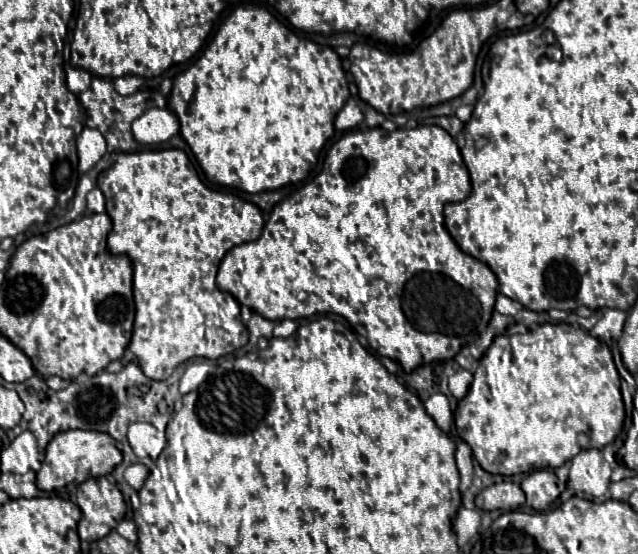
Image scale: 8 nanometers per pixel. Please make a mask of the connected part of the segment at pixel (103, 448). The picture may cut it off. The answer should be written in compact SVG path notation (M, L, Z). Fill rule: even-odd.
M67 430L59 432L47 446L45 450L45 462L37 474L37 488L51 492L57 488L67 486L73 480L85 482L89 478L99 478L109 472L113 472L115 466L119 466L123 460L121 450L115 446L115 440L109 434L103 432L93 432L93 430ZM65 464L75 464L75 466L65 466Z

